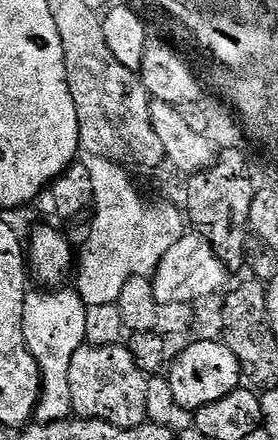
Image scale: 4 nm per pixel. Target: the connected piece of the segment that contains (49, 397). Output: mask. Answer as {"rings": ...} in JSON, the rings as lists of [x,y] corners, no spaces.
{"rings":[[[60,286],[55,290],[29,290],[24,294],[22,314],[22,343],[40,368],[40,399],[36,405],[34,420],[37,424],[49,424],[69,419],[72,412],[70,402],[70,362],[74,354],[85,343],[86,314],[89,308],[84,305],[75,287]]]}

